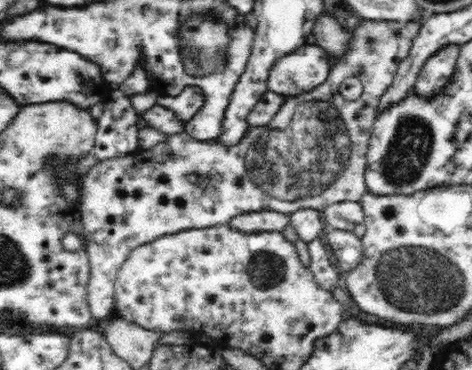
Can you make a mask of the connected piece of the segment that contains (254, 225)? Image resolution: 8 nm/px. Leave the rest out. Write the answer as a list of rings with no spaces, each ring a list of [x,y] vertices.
[[[275,211],[243,212],[233,216],[227,225],[244,233],[283,232],[289,226],[290,217]]]

